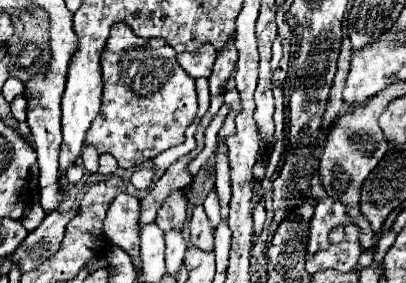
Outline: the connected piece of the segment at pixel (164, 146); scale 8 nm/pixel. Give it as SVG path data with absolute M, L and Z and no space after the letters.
M115 24L101 54L103 68L103 102L101 112L93 120L85 144L95 146L99 154L109 152L119 162L119 168L135 168L155 158L157 154L183 144L183 132L197 116L195 80L175 62L175 50L163 38L139 38L127 24Z

